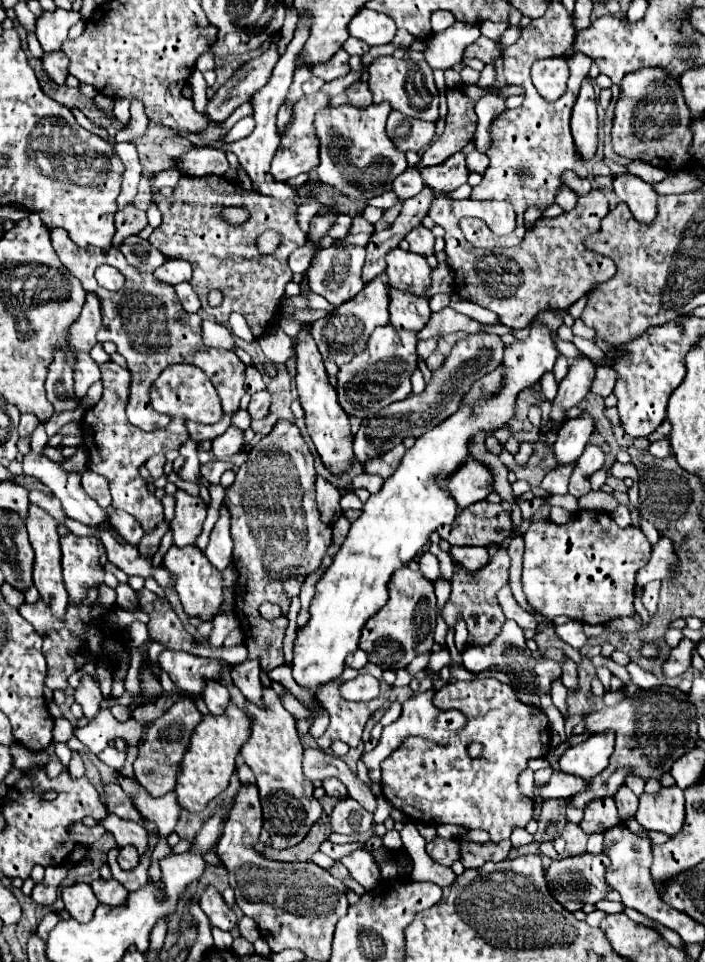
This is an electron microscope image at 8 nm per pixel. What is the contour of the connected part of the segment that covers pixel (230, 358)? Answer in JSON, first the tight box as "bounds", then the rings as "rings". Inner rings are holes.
{"bounds":[49,228,245,440],"rings":[[[49,228],[53,248],[63,262],[63,266],[81,280],[83,288],[87,292],[99,294],[101,306],[103,306],[103,326],[97,334],[99,342],[115,342],[117,352],[127,360],[127,368],[131,372],[131,394],[127,402],[127,418],[133,426],[141,430],[155,430],[155,428],[165,428],[169,424],[169,418],[163,418],[163,414],[155,414],[151,410],[151,402],[147,398],[151,382],[159,376],[161,370],[165,370],[169,364],[193,364],[203,368],[203,372],[209,376],[213,386],[219,392],[219,398],[223,402],[223,420],[211,426],[203,426],[203,432],[189,432],[193,440],[213,440],[215,436],[223,434],[227,426],[231,424],[233,414],[239,410],[239,400],[245,394],[245,364],[229,350],[217,350],[217,348],[207,348],[201,344],[201,316],[199,314],[189,314],[183,310],[179,298],[175,298],[175,290],[171,284],[165,284],[157,280],[153,274],[141,274],[133,266],[127,264],[123,254],[117,248],[79,248],[63,228]],[[101,264],[115,266],[121,270],[121,274],[127,278],[127,284],[119,292],[109,292],[101,288],[95,280],[95,268]]]}

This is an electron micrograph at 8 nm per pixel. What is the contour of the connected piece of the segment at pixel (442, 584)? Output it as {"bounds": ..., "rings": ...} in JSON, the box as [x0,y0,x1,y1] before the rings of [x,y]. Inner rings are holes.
{"bounds":[435,576,451,610],"rings":[[[439,576],[439,578],[435,580],[435,592],[437,592],[439,610],[441,610],[443,602],[447,602],[447,598],[449,598],[449,592],[451,592],[451,584],[449,584],[449,582],[447,582],[443,576]]]}

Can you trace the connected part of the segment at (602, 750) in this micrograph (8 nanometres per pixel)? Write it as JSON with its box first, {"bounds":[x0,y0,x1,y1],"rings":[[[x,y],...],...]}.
{"bounds":[559,730,615,780],"rings":[[[607,730],[607,732],[591,734],[585,742],[571,746],[559,758],[559,770],[589,780],[607,766],[613,746],[615,746],[615,732]]]}

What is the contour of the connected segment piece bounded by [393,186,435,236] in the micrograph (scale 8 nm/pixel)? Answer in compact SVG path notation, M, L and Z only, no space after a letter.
M425 186L417 196L413 196L413 198L409 198L409 200L403 202L401 214L393 222L393 224L403 224L403 236L407 234L407 230L411 230L411 228L415 228L415 226L421 224L423 216L427 214L427 210L431 206L433 196L435 196L435 192L429 186Z

